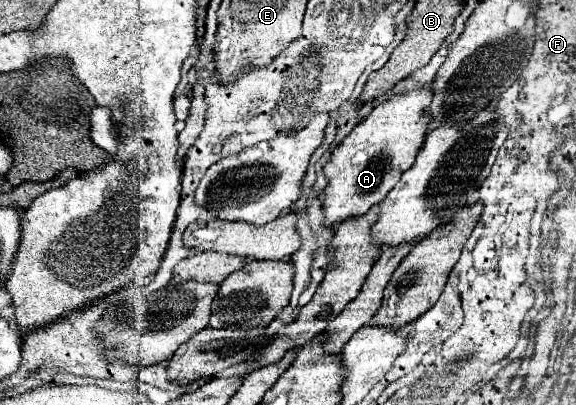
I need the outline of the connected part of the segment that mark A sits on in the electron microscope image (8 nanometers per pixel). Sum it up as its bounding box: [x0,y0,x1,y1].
[321,88,431,228]

